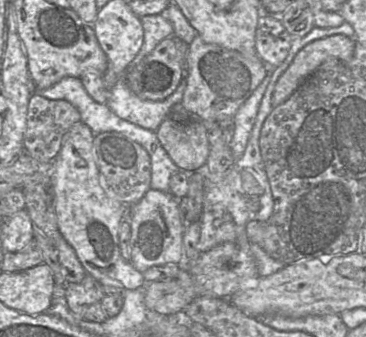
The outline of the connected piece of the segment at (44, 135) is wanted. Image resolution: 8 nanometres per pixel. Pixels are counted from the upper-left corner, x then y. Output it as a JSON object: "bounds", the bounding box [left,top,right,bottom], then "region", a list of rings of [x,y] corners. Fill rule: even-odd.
{"bounds":[24,92,81,164],"region":[[[35,92],[29,100],[26,114],[24,149],[43,164],[51,164],[59,154],[68,130],[81,121],[79,111],[66,100],[54,100]]]}

